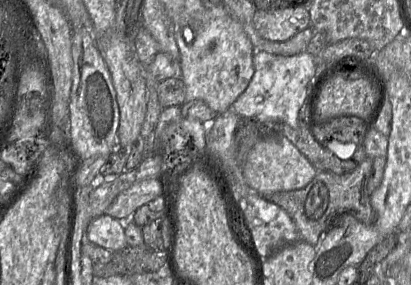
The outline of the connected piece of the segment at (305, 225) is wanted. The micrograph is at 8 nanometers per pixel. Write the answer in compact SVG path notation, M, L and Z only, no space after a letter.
M381 157L364 159L352 172L337 175L326 171L318 171L314 179L304 188L292 191L280 191L262 195L282 207L292 218L302 241L317 246L327 231L343 215L353 215L364 224L374 225L375 211L371 204L368 180L374 174L376 163Z

